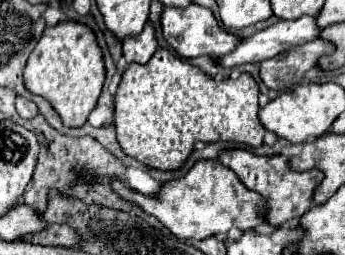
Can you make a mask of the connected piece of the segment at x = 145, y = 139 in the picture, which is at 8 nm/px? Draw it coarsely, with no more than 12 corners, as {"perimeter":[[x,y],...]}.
{"perimeter":[[124,39],[114,95],[126,155],[184,165],[196,141],[262,145],[250,73],[214,81]]}

